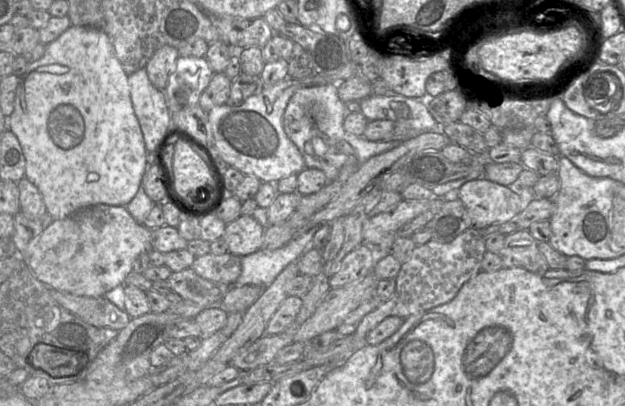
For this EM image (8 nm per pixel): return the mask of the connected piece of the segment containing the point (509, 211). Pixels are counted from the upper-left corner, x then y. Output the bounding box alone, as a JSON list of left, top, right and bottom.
[457,176,541,229]

